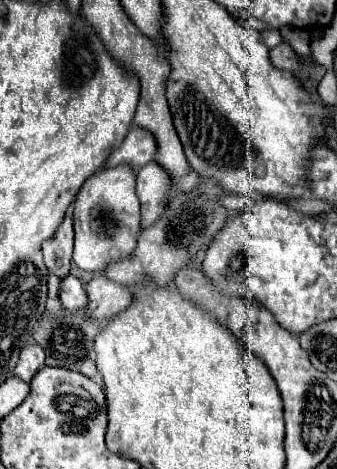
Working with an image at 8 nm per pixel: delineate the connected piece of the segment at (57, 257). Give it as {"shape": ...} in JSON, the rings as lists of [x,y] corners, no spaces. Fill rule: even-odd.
{"shape":[[[70,205],[56,233],[42,245],[44,263],[58,277],[66,277],[70,271],[72,243],[74,243],[74,229],[72,229],[72,205]]]}

